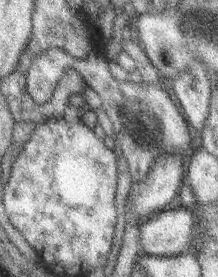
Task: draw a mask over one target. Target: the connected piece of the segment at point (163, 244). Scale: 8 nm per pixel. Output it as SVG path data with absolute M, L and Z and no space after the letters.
M188 208L160 212L139 226L139 253L172 257L191 251L195 214Z

